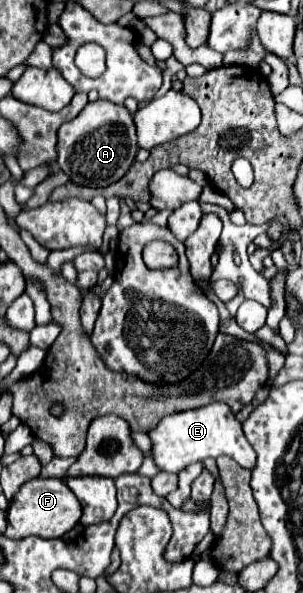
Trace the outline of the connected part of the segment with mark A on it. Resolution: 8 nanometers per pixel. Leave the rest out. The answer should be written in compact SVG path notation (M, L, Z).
M95 100L85 106L85 110L63 124L57 142L57 168L61 168L73 184L89 188L105 188L125 176L135 160L139 146L135 136L133 114L123 106L109 100Z

